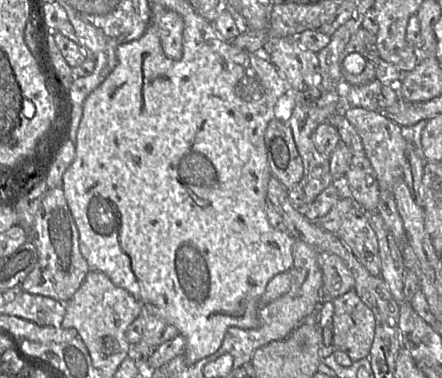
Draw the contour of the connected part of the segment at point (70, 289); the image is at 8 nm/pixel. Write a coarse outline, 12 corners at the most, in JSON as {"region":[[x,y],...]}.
{"region":[[62,187],[49,189],[28,240],[24,292],[68,302],[90,267]]}

